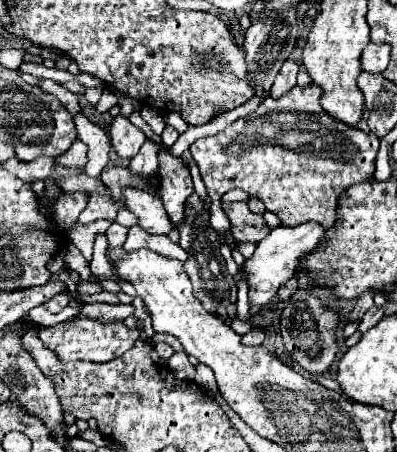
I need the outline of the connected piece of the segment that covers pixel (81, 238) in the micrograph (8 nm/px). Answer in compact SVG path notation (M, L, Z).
M105 219L97 221L97 223L91 223L91 227L73 227L69 231L69 241L81 251L81 255L85 257L85 261L89 263L91 261L91 255L93 255L93 241L95 241L95 235L97 233L105 233L105 229L111 225L111 222Z

